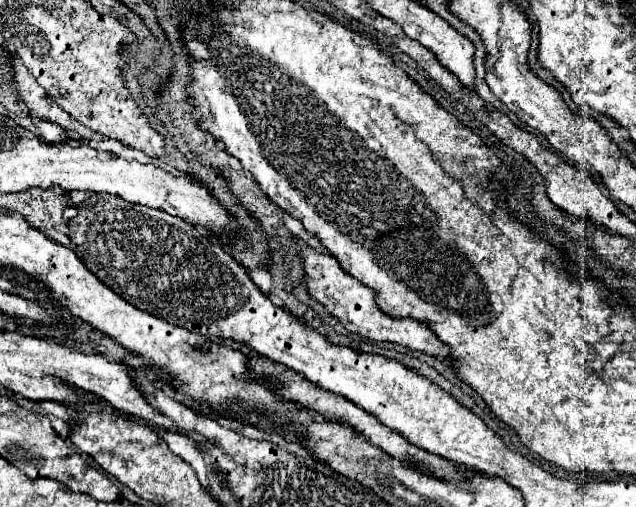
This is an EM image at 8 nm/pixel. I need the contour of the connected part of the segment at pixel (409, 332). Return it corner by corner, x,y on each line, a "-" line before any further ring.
337,264
337,278
321,278
317,274
307,274
307,266
303,266
303,280
305,280
305,288
309,296
315,298
319,304
323,304
329,316
335,316
347,332
361,334
375,342
401,344
411,350
419,350
429,356
435,356
435,358
449,356
449,348
445,348
445,344
441,344
441,340
437,340
437,336
433,336
433,332
425,328
425,324
417,320
409,320
409,318
389,318
385,312
381,312
375,304
375,292
365,288
359,280
353,280
353,276
347,276
339,268
339,264

